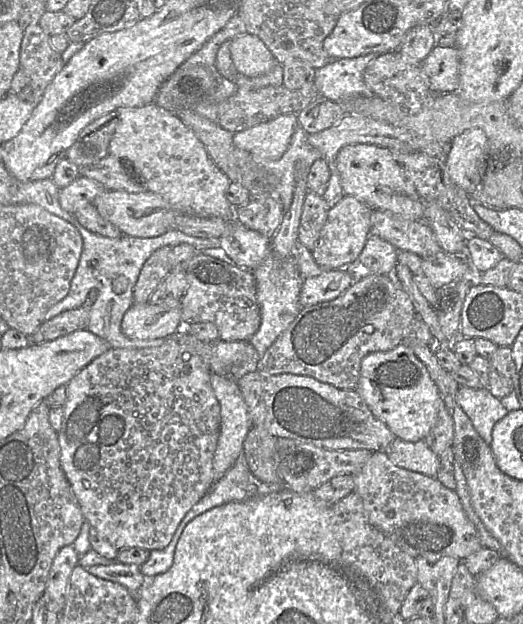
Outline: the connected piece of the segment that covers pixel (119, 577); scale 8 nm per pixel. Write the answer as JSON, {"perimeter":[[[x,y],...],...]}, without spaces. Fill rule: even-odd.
{"perimeter":[[[115,561],[110,565],[93,565],[85,569],[98,578],[124,586],[132,593],[137,593],[145,583],[145,576],[140,571],[140,567],[133,564]]]}

